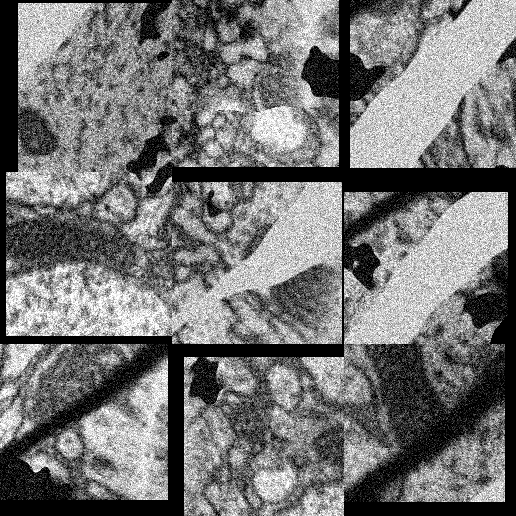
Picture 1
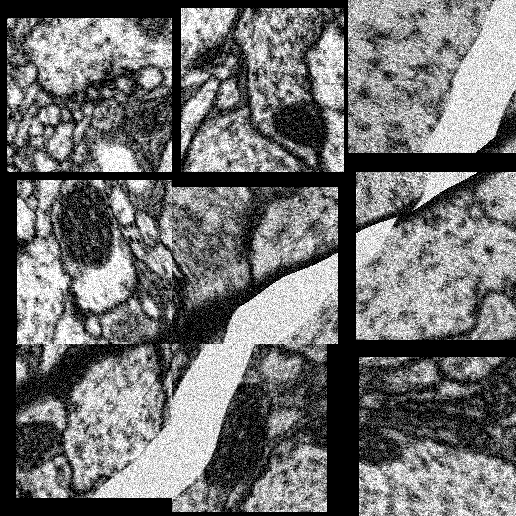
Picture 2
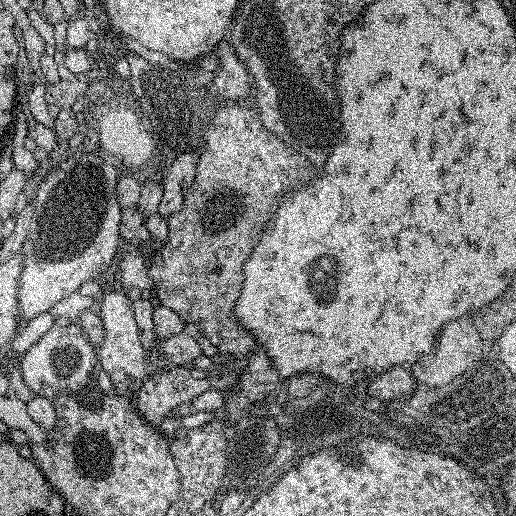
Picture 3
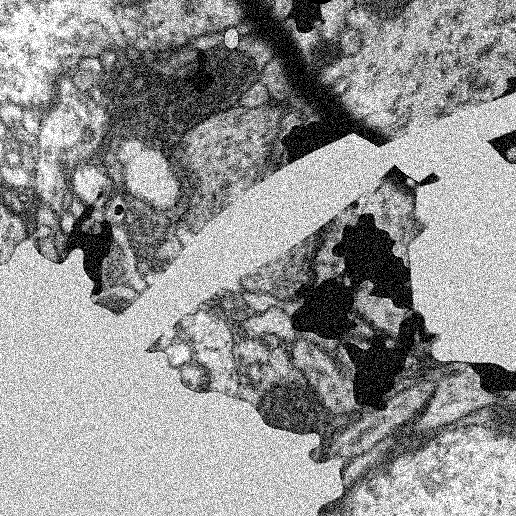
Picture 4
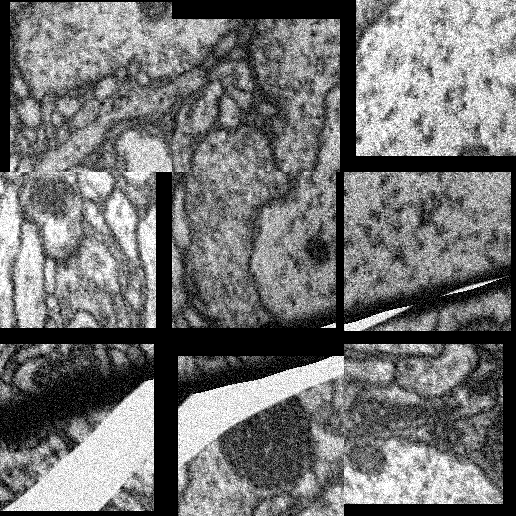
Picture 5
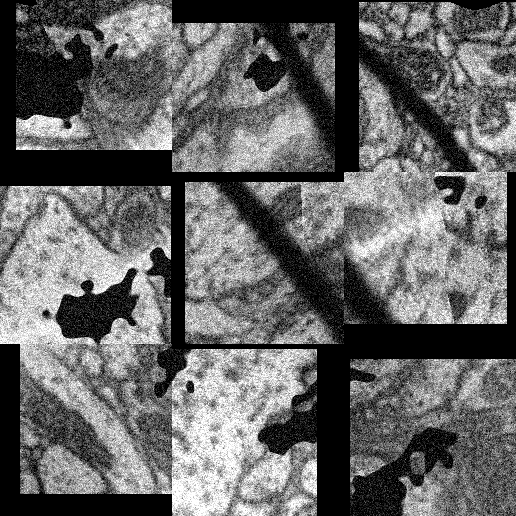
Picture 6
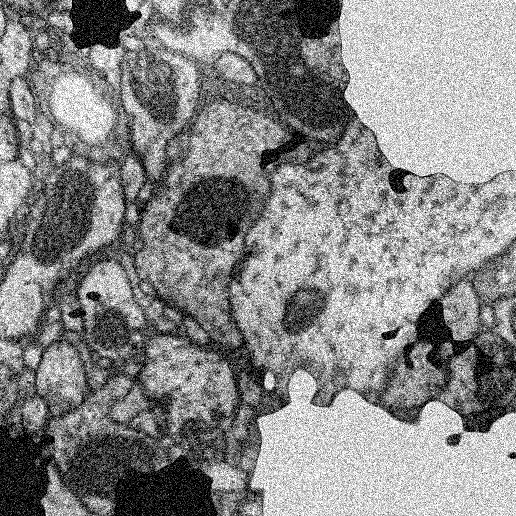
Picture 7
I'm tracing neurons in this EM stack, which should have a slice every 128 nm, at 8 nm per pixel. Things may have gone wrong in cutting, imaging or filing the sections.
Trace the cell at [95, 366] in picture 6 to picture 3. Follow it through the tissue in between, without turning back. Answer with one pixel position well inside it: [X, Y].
[42, 410]

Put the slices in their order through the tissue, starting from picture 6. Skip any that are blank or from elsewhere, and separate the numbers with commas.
6, 7, 1, 3, 2, 5, 4

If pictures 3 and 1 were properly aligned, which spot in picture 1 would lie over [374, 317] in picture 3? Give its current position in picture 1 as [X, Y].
[94, 151]

